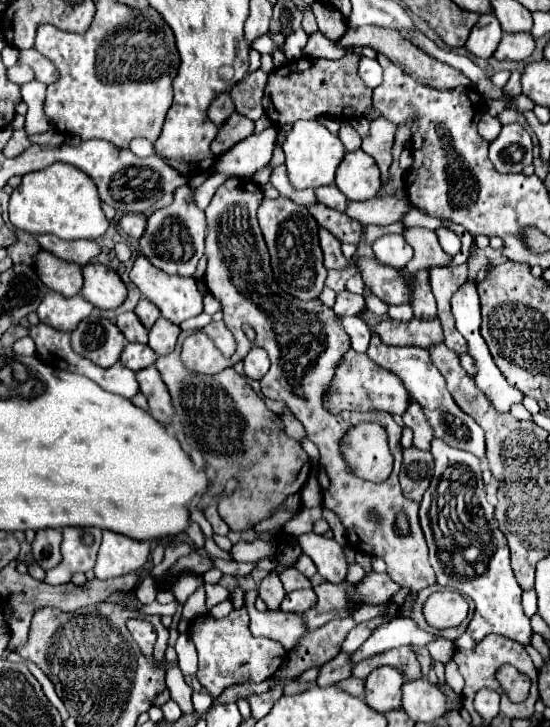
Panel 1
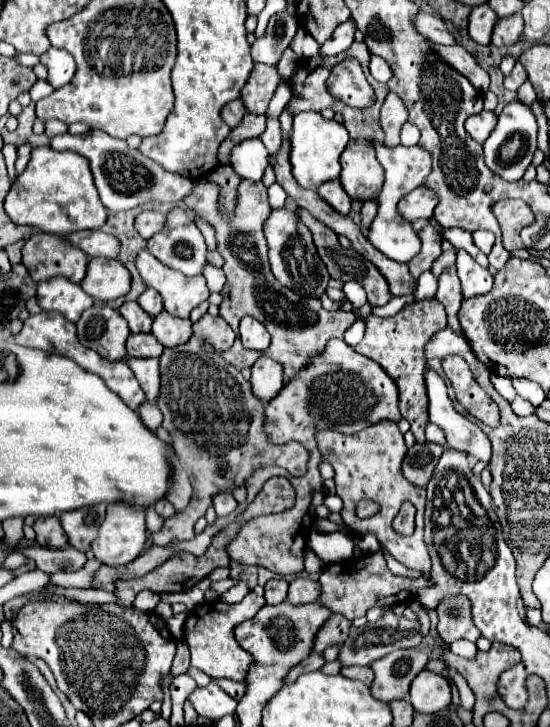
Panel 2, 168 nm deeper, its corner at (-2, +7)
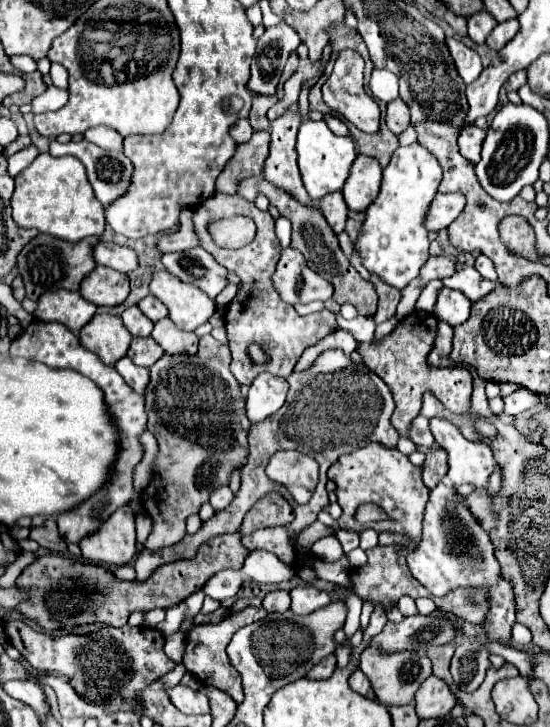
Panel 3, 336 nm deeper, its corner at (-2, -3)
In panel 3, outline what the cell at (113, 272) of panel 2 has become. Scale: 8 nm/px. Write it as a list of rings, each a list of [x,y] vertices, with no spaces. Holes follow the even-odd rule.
[[[97,266],[79,290],[89,302],[97,306],[119,306],[129,296],[129,278],[105,266]]]

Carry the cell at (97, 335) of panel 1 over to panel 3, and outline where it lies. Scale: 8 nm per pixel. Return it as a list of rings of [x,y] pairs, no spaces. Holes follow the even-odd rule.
[[[107,312],[93,316],[79,332],[79,342],[95,352],[107,366],[115,366],[117,360],[127,356],[131,338],[123,320]]]

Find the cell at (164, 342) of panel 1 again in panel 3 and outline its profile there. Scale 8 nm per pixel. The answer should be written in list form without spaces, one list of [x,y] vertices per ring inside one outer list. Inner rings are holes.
[[[163,318],[155,322],[151,336],[167,354],[195,354],[197,352],[199,338],[193,332],[179,330],[171,318]]]

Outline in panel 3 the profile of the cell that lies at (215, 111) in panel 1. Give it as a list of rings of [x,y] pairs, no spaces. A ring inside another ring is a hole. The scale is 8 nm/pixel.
[[[247,118],[237,120],[237,122],[233,124],[233,128],[231,128],[231,136],[233,136],[239,144],[249,142],[251,134],[253,134],[253,128],[251,128],[251,124],[249,124],[249,120],[247,120]]]

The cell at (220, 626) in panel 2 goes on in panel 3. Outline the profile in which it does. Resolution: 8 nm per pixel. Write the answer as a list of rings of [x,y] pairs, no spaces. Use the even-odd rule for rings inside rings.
[[[247,608],[239,614],[229,614],[223,622],[215,624],[215,626],[195,626],[189,634],[187,634],[187,650],[185,650],[185,666],[189,666],[189,672],[199,678],[203,684],[209,684],[213,688],[219,688],[223,692],[227,692],[237,704],[243,702],[243,688],[241,688],[241,676],[239,672],[231,666],[229,658],[227,658],[227,644],[231,640],[231,636],[247,626],[247,624],[253,624],[255,620],[263,620],[265,618],[265,610],[263,608]]]

